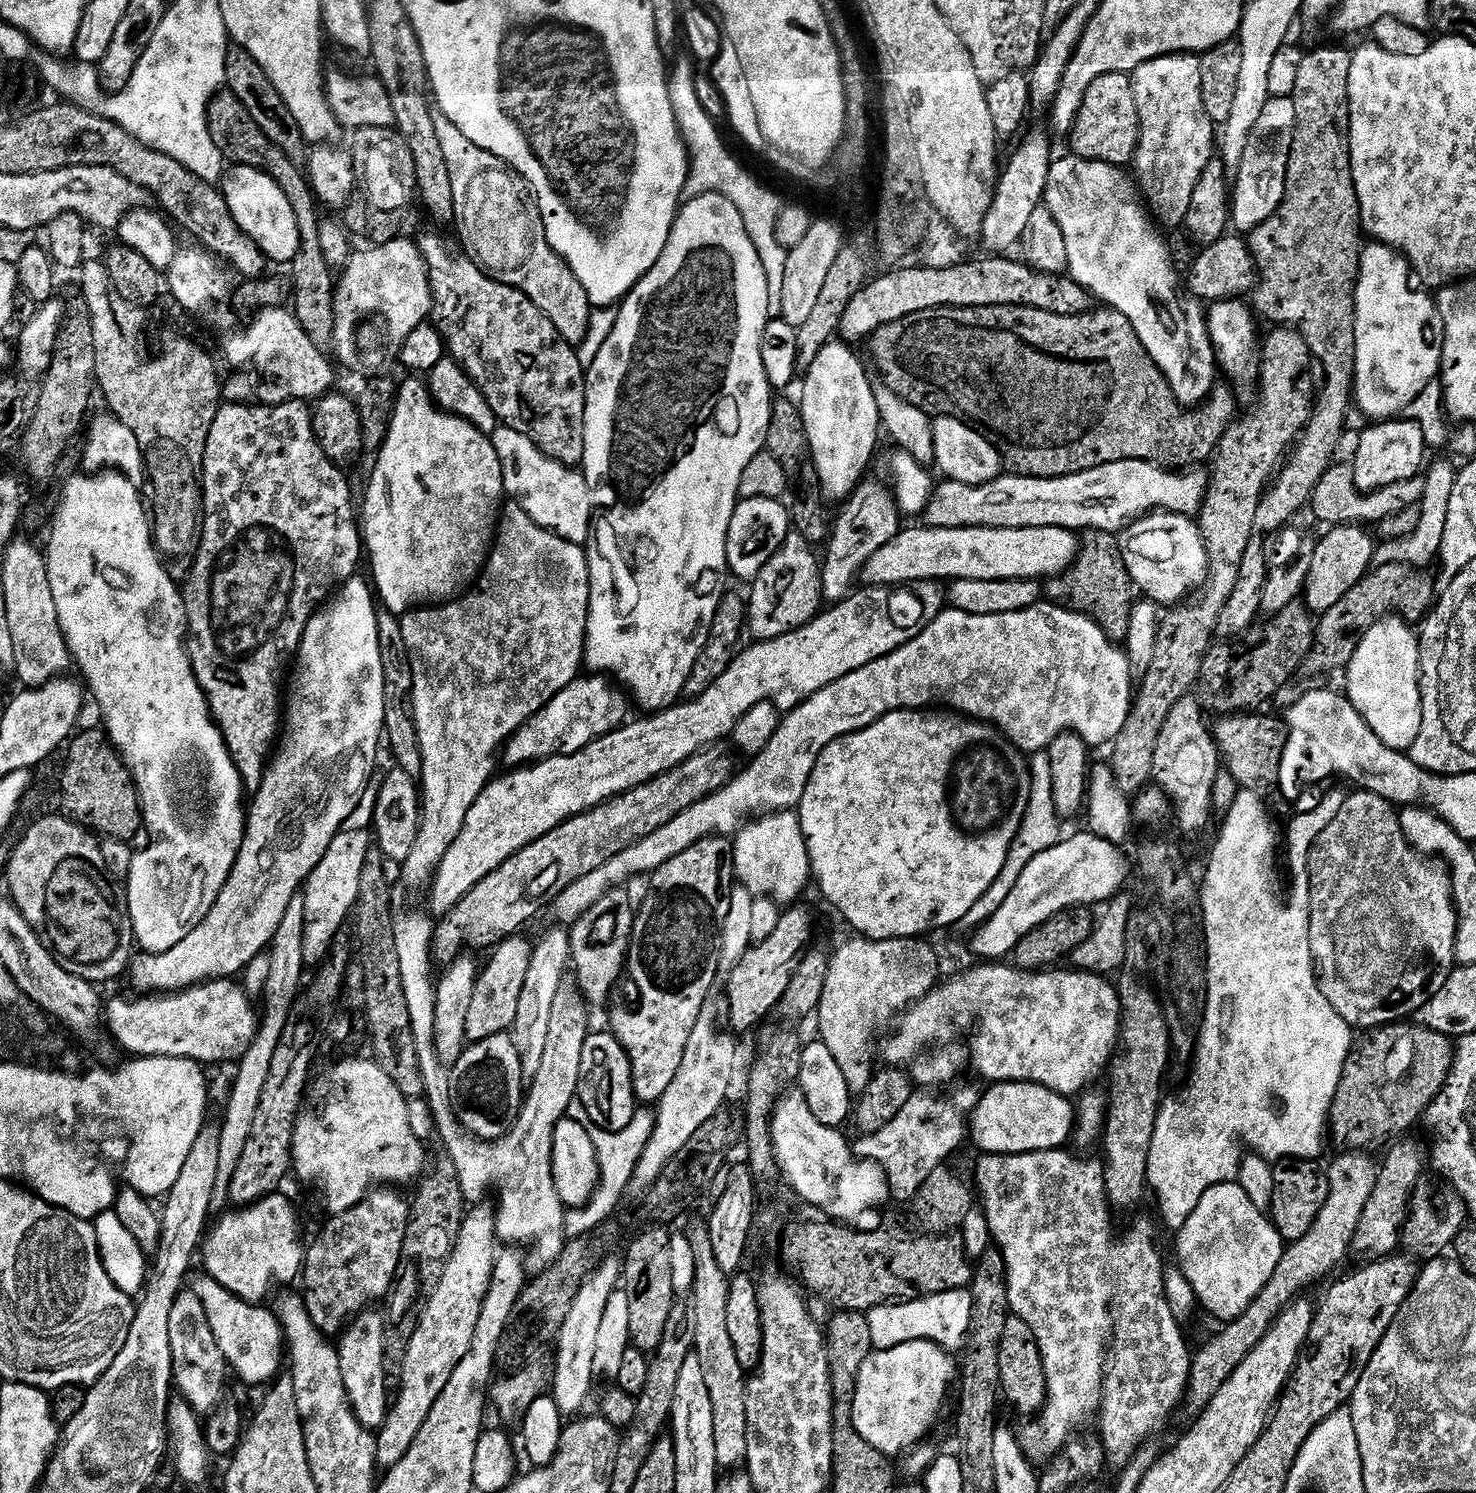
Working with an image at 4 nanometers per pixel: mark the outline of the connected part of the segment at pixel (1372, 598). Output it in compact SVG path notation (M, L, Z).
M1391 562L1381 563L1379 566L1373 567L1358 582L1358 586L1352 587L1347 594L1342 594L1341 600L1334 606L1330 606L1330 610L1326 610L1315 621L1316 637L1312 643L1306 659L1306 668L1312 672L1336 672L1347 669L1348 662L1356 649L1358 637L1365 632L1371 624L1375 624L1377 620L1383 620L1389 613L1395 614L1409 622L1416 622L1421 619L1420 615L1424 610L1431 607L1434 592L1432 596L1432 580L1427 576L1427 571L1417 570L1415 567L1406 564L1393 564Z

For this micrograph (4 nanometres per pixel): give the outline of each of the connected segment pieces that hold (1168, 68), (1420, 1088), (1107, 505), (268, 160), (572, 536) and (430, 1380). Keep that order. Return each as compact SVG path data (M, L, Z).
M1196 54L1159 56L1142 62L1130 75L1134 90L1134 106L1138 106L1140 123L1140 137L1130 168L1134 173L1138 191L1146 201L1151 215L1157 221L1160 219L1165 224L1165 229L1176 230L1183 225L1186 210L1190 210L1190 197L1194 194L1194 186L1202 176L1202 170L1214 158L1214 145L1218 140L1217 129L1202 106L1200 56Z
M1397 1022L1361 1031L1352 1041L1352 1048L1342 1066L1342 1076L1332 1099L1332 1109L1327 1119L1331 1139L1333 1136L1344 1150L1372 1150L1368 1148L1383 1140L1391 1141L1411 1133L1408 1131L1416 1123L1421 1123L1433 1098L1444 1085L1448 1071L1452 1068L1453 1055L1454 1044L1449 1037L1423 1028L1415 1022Z
M1123 460L1122 462L1110 462L1103 464L1097 468L1090 470L1082 470L1075 472L1069 476L1055 476L1047 480L1046 478L1034 478L1033 476L1018 476L1015 474L1001 474L998 478L994 478L985 484L967 484L966 482L954 482L953 480L941 479L935 485L930 494L930 498L926 502L922 513L922 520L929 528L1029 528L1030 526L1054 526L1055 528L1070 528L1073 530L1087 530L1088 532L1110 532L1119 534L1128 527L1134 520L1139 520L1141 516L1146 516L1150 512L1176 512L1180 516L1189 518L1195 517L1200 511L1200 506L1204 501L1204 493L1206 491L1206 476L1200 473L1200 470L1169 470L1159 468L1156 464L1150 462L1142 462L1141 460Z
M221 90L212 97L208 103L208 129L210 130L210 138L214 138L214 146L218 146L218 150L223 154L225 161L231 162L233 165L241 168L253 168L259 172L265 172L270 178L274 178L274 182L278 182L278 186L282 186L282 194L286 194L286 198L290 201L290 206L294 210L294 218L298 222L298 234L300 235L300 249L290 265L292 271L292 284L290 280L290 288L296 293L291 293L290 304L294 309L294 315L299 322L302 330L313 340L314 346L327 349L332 342L332 294L334 291L334 274L328 267L328 263L324 261L324 255L320 249L318 242L318 226L320 220L316 216L316 208L318 209L318 201L312 195L312 185L308 183L305 173L296 169L292 162L293 157L287 152L283 152L278 146L274 146L274 142L270 142L270 138L266 138L266 134L262 134L262 130L258 130L258 126L250 118L250 114L246 114L246 108L238 102L238 98L233 92Z
M496 426L491 429L490 439L502 466L505 493L526 510L538 526L575 544L587 545L588 527L592 524L593 489L584 479L583 471L551 460L530 442L530 438L526 438L526 434L518 434L518 430Z
M473 1207L460 1221L456 1245L444 1263L442 1278L430 1302L424 1307L424 1313L420 1315L420 1325L410 1338L404 1369L398 1377L400 1393L397 1396L395 1393L394 1403L384 1418L384 1427L379 1429L376 1436L376 1463L381 1469L394 1467L397 1458L406 1454L418 1430L422 1430L422 1422L426 1422L430 1410L434 1410L438 1394L446 1390L446 1382L450 1382L454 1366L466 1358L466 1350L470 1350L470 1342L474 1342L478 1314L484 1305L498 1255L496 1218L491 1207L482 1207Z

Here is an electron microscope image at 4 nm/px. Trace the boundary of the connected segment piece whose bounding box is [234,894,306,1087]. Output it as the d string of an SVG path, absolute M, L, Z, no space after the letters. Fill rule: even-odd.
M297 894L286 906L286 912L282 914L282 922L278 922L278 928L274 930L274 938L270 945L268 956L268 977L264 980L264 1016L259 1017L256 1036L252 1040L252 1044L244 1052L238 1061L238 1067L234 1074L240 1077L240 1084L263 1084L266 1087L266 1078L270 1074L270 1062L274 1058L274 1050L278 1050L278 1038L282 1038L282 1030L290 1022L288 1011L293 1011L294 1005L297 1003L298 997L302 992L302 984L300 988L300 979L304 976L304 967L306 961L304 959L304 930L305 930L305 914L304 914L304 898L303 895Z

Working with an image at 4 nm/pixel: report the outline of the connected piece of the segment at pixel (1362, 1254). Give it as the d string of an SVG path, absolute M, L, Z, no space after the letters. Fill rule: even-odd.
M1404 1138L1393 1143L1388 1157L1384 1161L1379 1161L1376 1185L1370 1198L1366 1198L1366 1204L1362 1206L1362 1216L1358 1218L1358 1226L1354 1230L1350 1247L1351 1255L1356 1255L1361 1265L1371 1264L1374 1260L1382 1260L1385 1256L1393 1255L1400 1245L1400 1230L1408 1209L1408 1199L1412 1196L1412 1189L1422 1179L1423 1172L1420 1171L1423 1170L1424 1164L1426 1168L1425 1153L1423 1156L1419 1146L1408 1139L1412 1138Z

